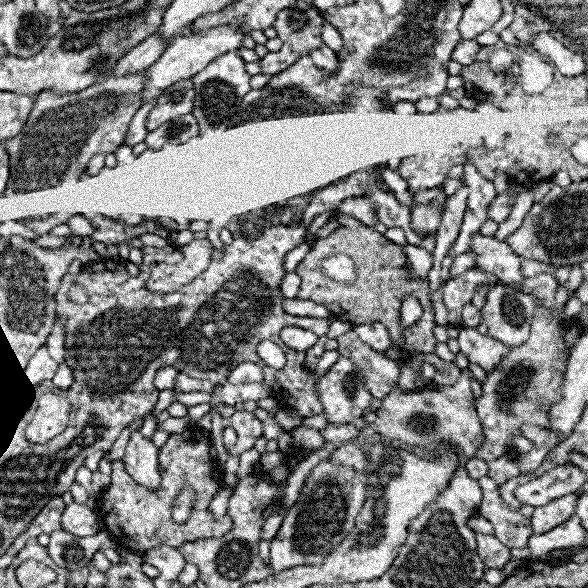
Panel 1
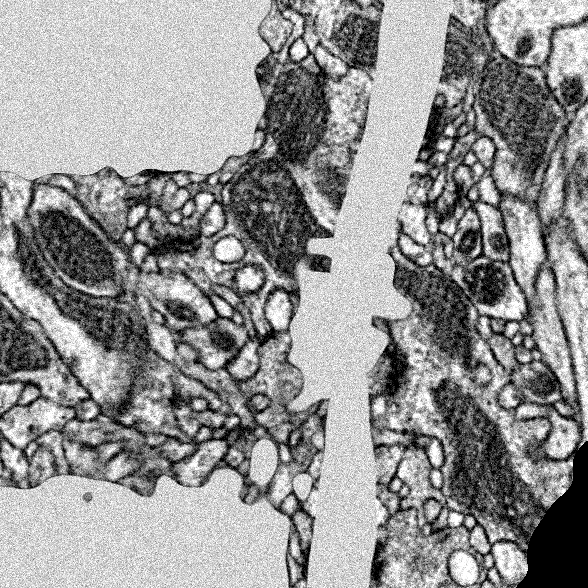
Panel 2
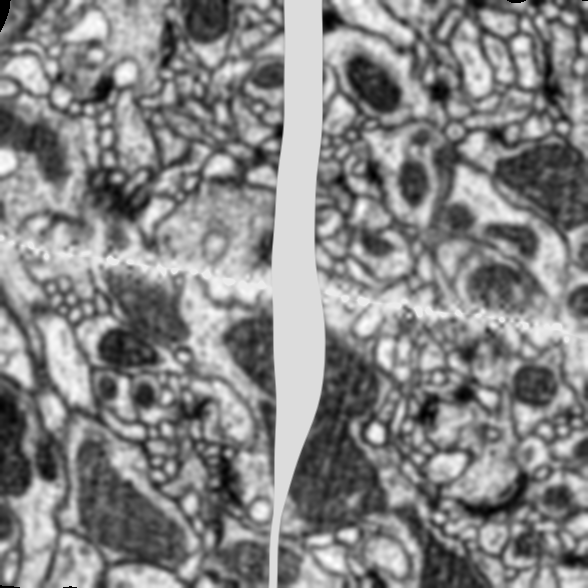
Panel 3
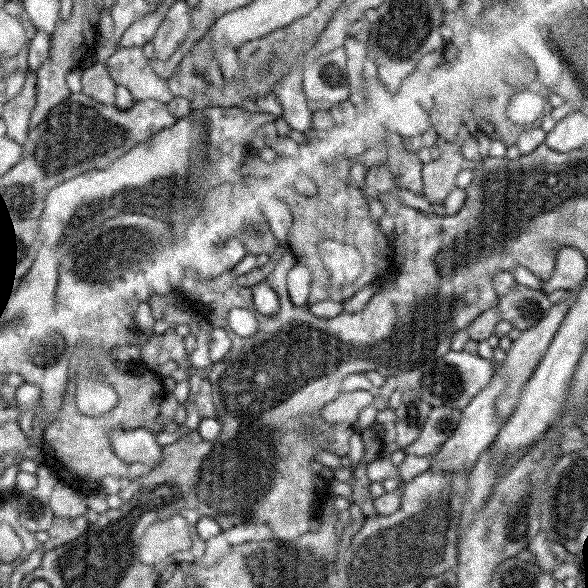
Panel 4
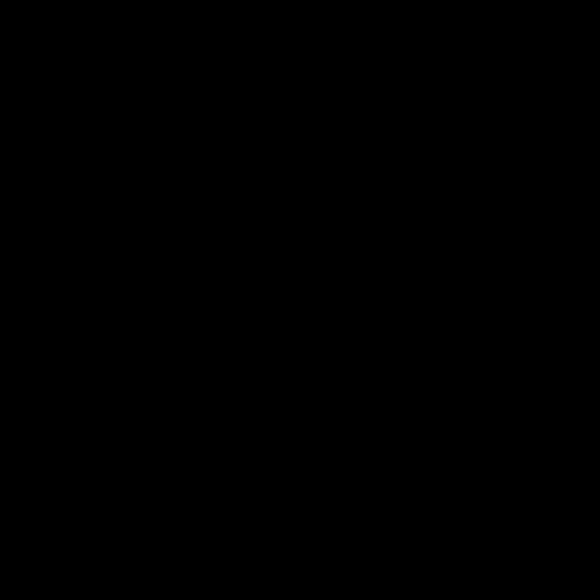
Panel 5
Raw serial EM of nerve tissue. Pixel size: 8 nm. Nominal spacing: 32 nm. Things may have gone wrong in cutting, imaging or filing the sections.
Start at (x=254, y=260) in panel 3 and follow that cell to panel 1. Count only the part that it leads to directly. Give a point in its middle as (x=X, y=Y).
(x=383, y=278)

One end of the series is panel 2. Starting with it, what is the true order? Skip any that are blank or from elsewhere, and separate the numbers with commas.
2, 4, 1, 3

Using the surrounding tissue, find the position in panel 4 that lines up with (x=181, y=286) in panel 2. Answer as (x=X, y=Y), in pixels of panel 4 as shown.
(x=207, y=267)

